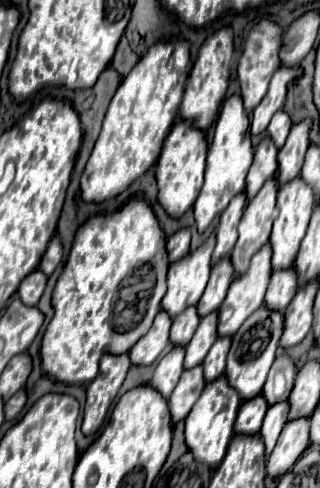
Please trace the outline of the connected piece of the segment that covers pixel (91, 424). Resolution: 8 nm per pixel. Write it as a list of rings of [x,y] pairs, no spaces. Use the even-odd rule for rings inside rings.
[[[104,354],[102,356],[100,374],[88,386],[88,400],[84,406],[84,422],[82,422],[84,436],[96,434],[100,426],[104,424],[108,410],[126,378],[128,368],[130,368],[128,354],[122,354],[122,356]]]

